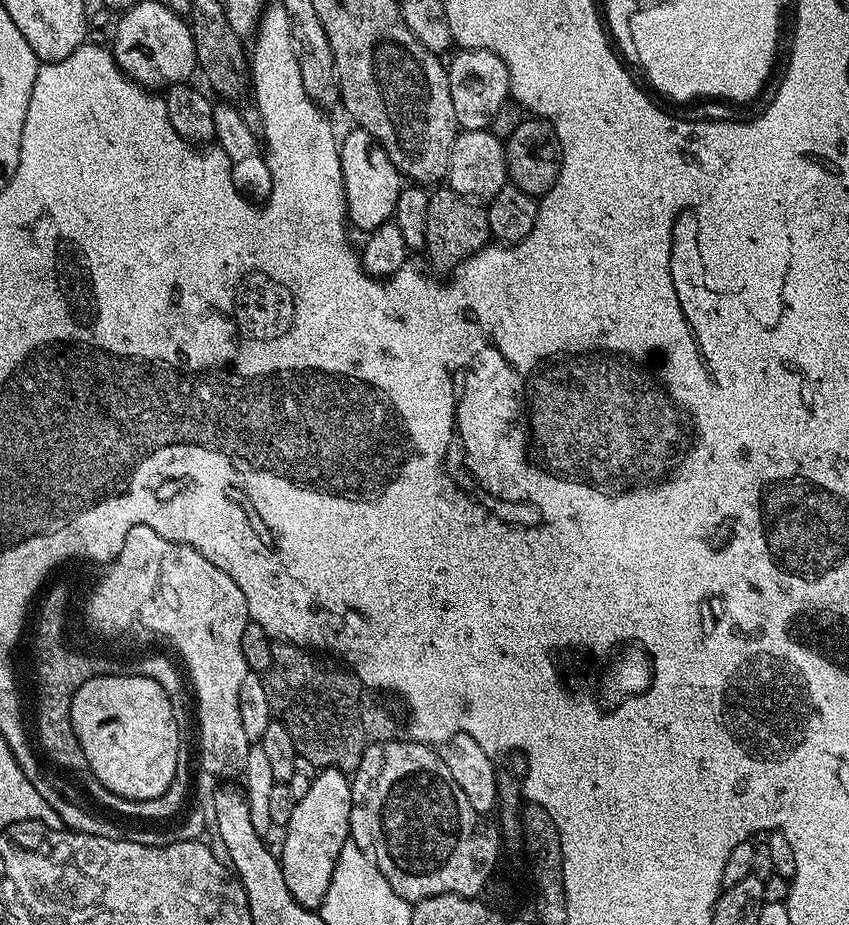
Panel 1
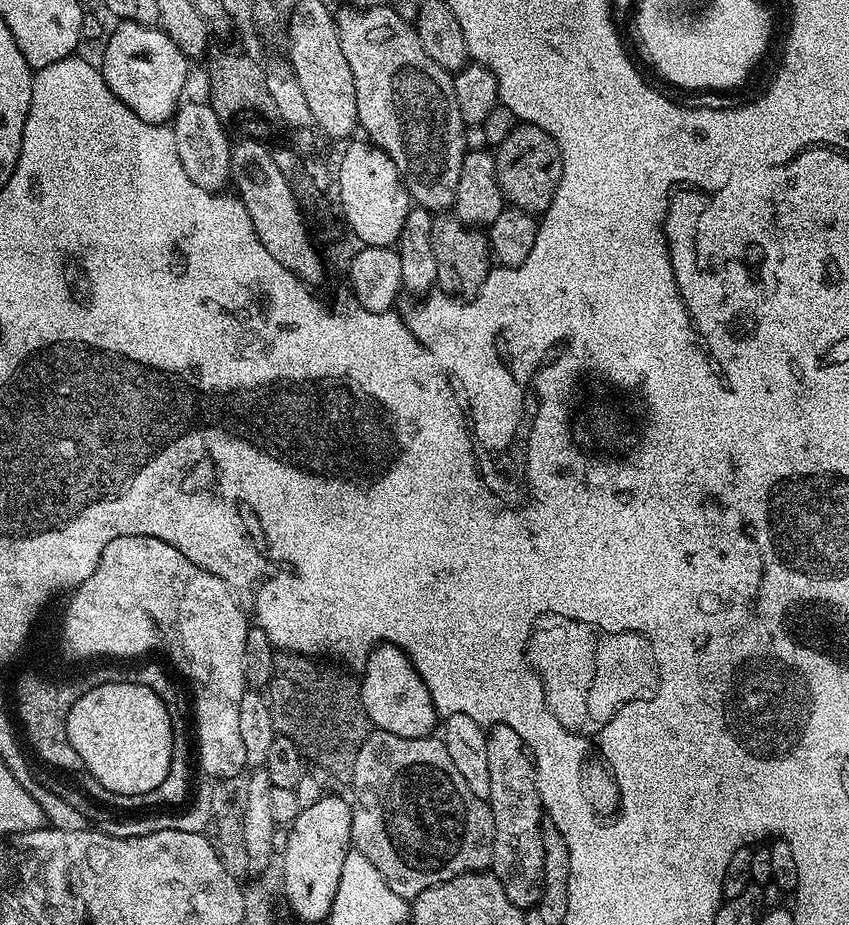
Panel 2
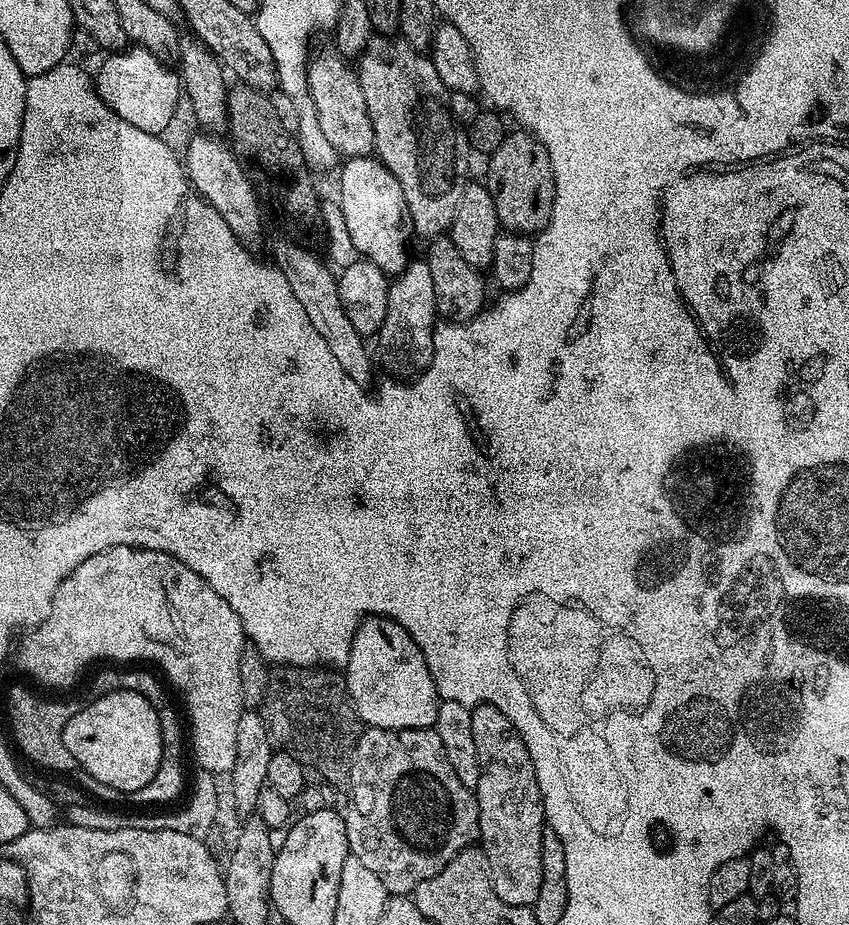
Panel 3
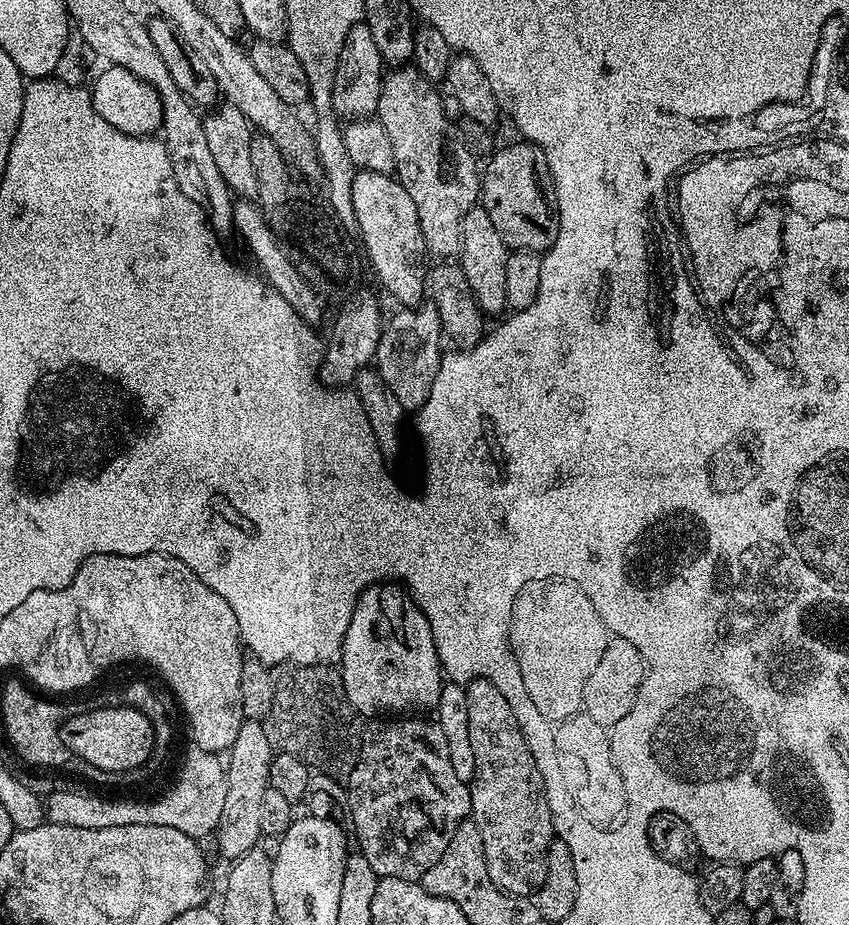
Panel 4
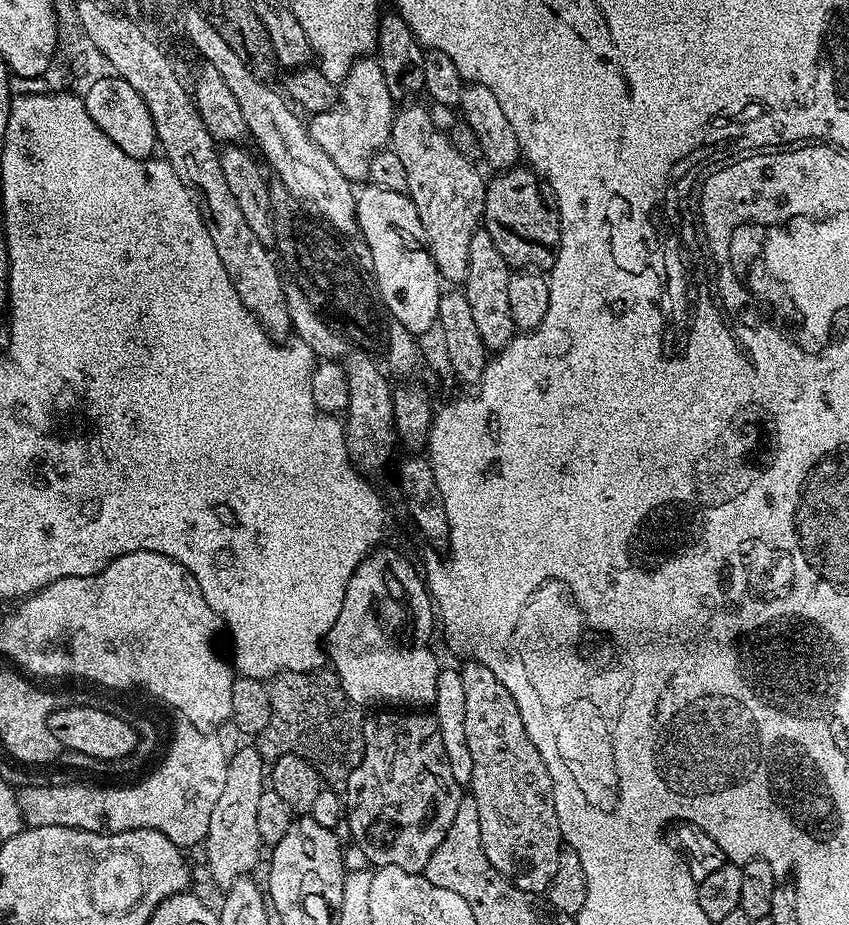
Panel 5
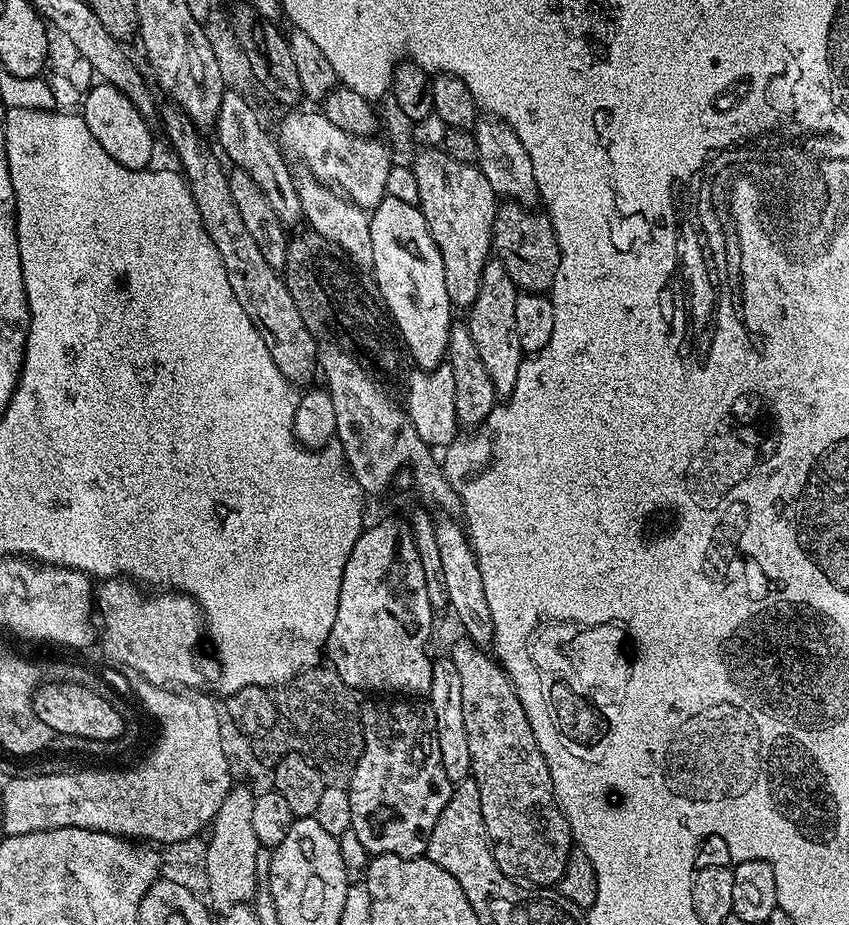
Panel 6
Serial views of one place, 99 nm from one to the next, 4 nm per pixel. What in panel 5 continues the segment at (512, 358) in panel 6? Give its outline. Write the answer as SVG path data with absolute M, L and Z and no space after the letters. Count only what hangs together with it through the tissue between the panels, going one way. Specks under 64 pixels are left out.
M477 230L474 238L470 238L470 266L466 270L462 291L466 302L470 302L470 310L478 326L478 334L482 334L484 347L492 354L499 352L501 348L507 348L518 332L514 318L510 318L510 301L506 291L511 277L510 266L506 258L498 254L494 238L490 238L486 231Z

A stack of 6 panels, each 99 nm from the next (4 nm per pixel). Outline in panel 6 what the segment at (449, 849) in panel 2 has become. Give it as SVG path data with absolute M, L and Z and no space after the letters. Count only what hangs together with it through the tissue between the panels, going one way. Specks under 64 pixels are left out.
M397 698L392 705L373 705L365 712L367 720L368 750L358 762L346 789L350 802L351 831L358 834L358 842L366 846L372 856L424 856L428 850L430 834L446 802L450 802L453 783L442 770L438 750L438 730L431 703L424 698Z

